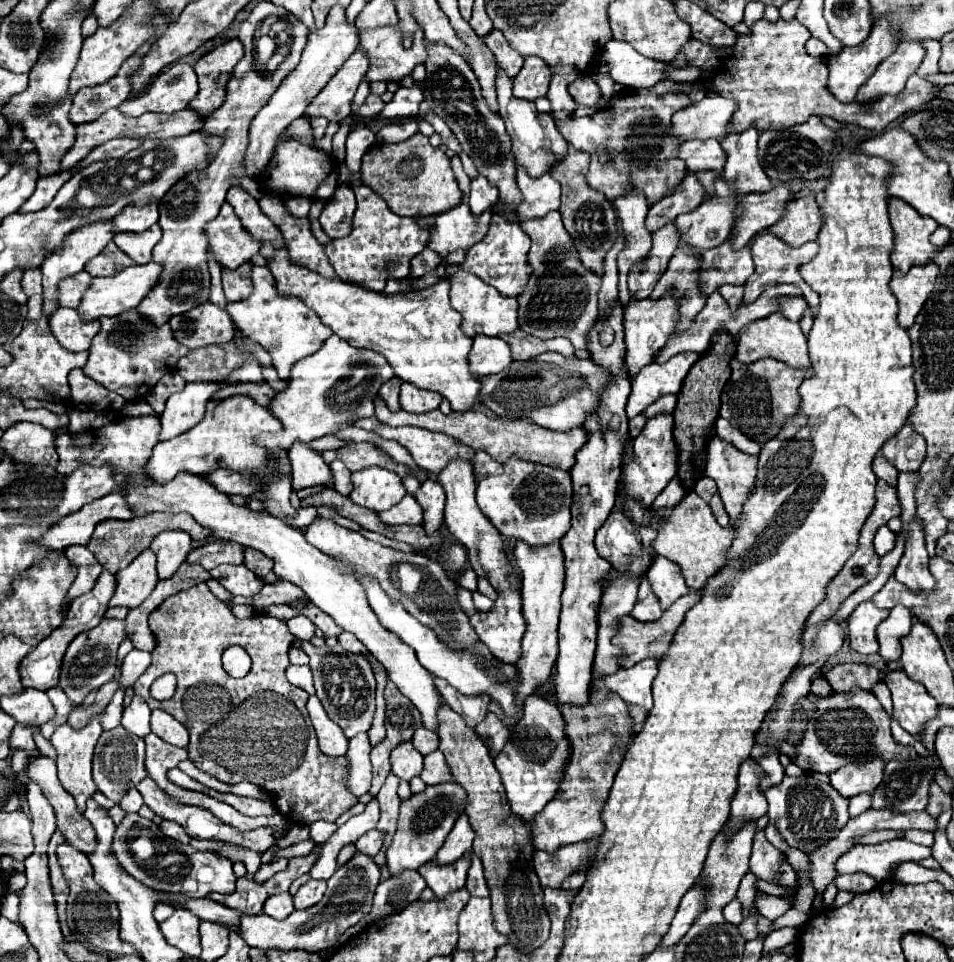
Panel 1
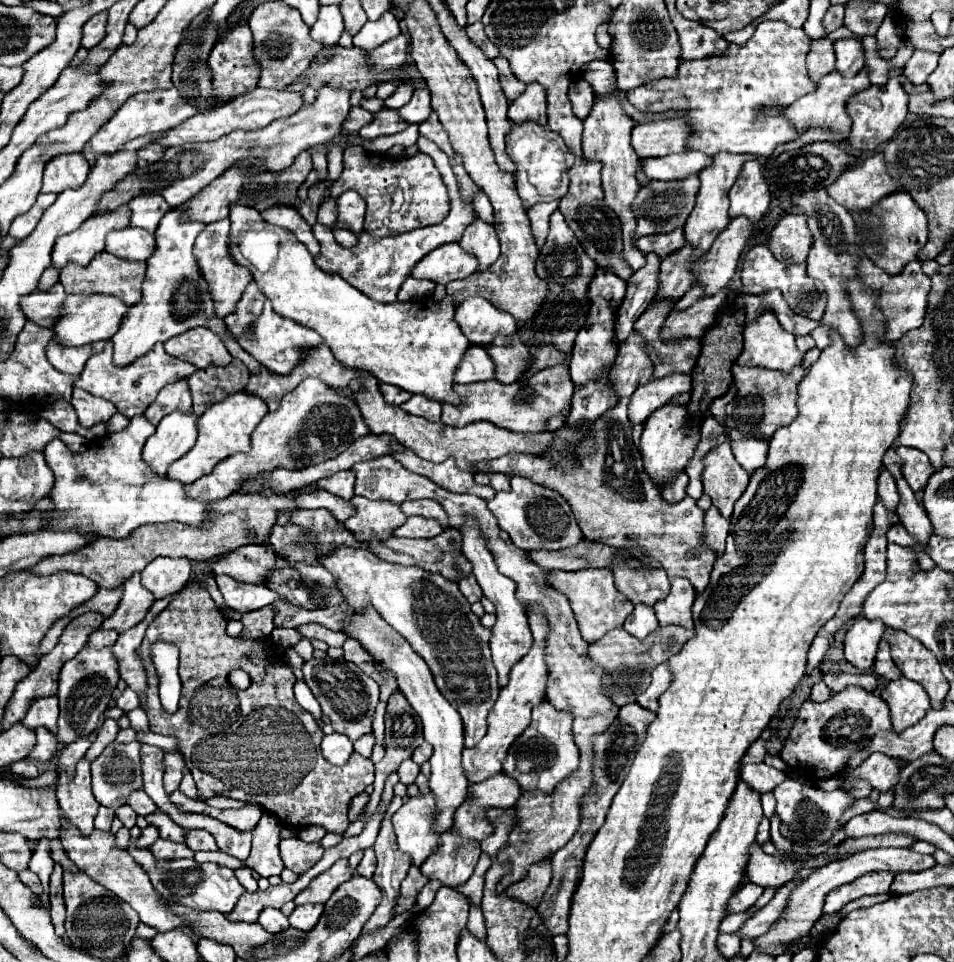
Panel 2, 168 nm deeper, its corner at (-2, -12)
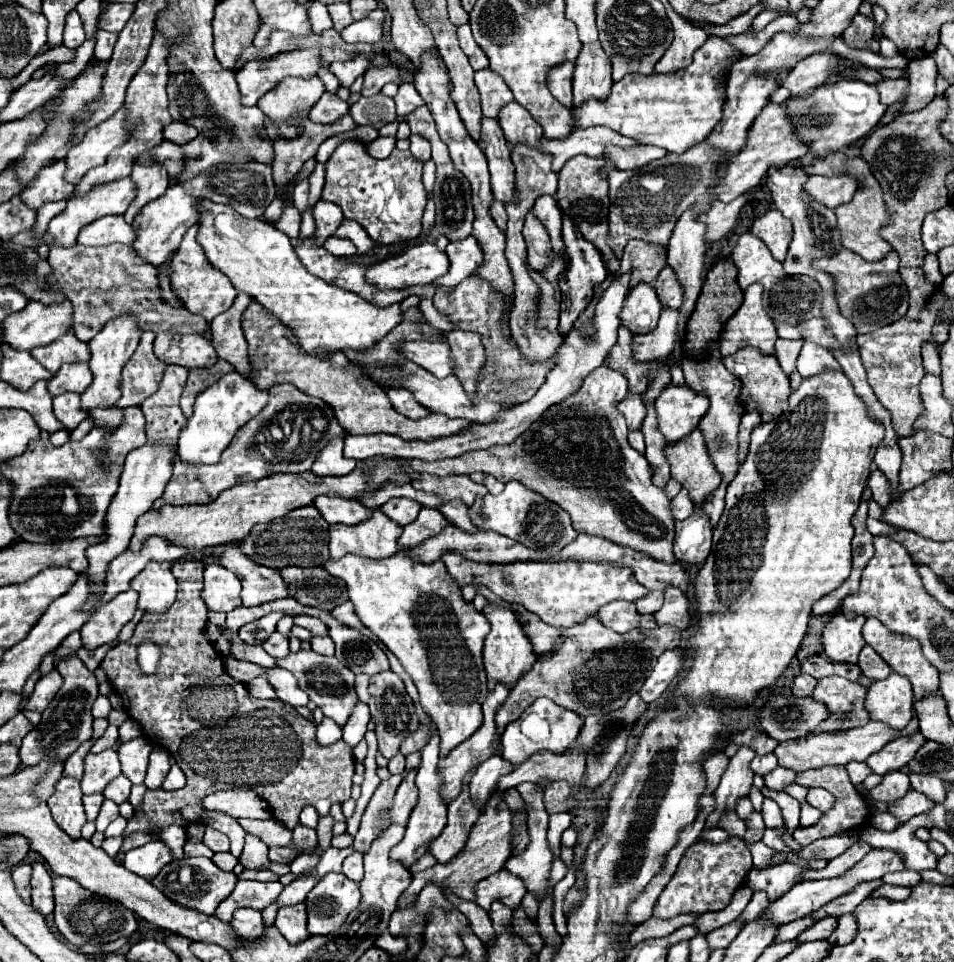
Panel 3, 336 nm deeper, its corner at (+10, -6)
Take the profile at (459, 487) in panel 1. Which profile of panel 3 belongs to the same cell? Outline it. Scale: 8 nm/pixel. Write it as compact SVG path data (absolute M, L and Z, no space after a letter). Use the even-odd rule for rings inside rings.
M487 604L485 610L483 610L483 614L485 614L485 618L491 624L491 632L485 638L485 646L483 646L483 664L485 664L489 686L505 684L505 686L515 688L515 684L519 682L519 678L523 678L523 674L527 670L531 670L531 666L535 664L535 656L531 652L531 642L523 634L523 630L517 624L517 618L513 616L511 610Z

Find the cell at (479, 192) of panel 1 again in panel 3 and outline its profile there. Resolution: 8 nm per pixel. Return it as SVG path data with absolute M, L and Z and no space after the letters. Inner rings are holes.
M473 236L459 242L451 242L445 252L449 254L447 258L451 260L451 270L443 278L437 278L433 282L435 286L457 286L463 278L471 276L483 262L481 246Z

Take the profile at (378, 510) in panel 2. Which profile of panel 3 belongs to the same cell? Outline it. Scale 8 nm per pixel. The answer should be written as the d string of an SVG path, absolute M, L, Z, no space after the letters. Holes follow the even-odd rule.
M381 510L355 526L335 524L329 528L331 558L343 558L345 554L359 554L367 558L387 558L399 550L397 540L403 532L393 520L389 520Z

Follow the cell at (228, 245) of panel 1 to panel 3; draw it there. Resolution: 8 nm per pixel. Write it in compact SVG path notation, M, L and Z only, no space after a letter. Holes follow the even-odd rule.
M195 224L183 236L183 242L181 242L177 254L171 260L171 266L167 268L167 276L171 278L171 288L175 290L175 296L183 302L183 306L191 314L201 314L207 322L211 322L215 316L219 316L221 312L229 310L229 306L233 304L233 300L235 300L235 296L239 292L235 290L235 286L231 286L231 282L229 282L229 278L225 274L221 274L219 270L209 266L203 248L195 242L197 230L199 228Z

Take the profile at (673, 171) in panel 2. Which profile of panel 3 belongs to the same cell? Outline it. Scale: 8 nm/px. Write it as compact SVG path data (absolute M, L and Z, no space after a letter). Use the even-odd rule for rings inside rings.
M607 146L605 158L611 158L615 162L615 168L619 170L635 170L645 164L649 164L655 158L663 158L667 150L661 150L657 146L629 146L629 148L619 148L619 146Z

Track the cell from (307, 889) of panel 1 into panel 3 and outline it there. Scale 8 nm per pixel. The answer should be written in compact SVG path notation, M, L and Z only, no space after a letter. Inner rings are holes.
M295 904L295 906L285 906L279 908L275 928L285 936L289 944L299 944L307 940L311 934L307 930L307 910L305 904Z

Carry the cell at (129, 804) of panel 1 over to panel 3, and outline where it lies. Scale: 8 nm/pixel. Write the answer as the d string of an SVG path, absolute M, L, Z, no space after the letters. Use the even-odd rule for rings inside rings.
M105 800L103 806L101 806L101 812L99 812L97 820L95 820L97 830L99 830L99 832L105 832L105 828L107 828L107 826L117 818L117 816L119 816L119 806L117 806L115 802Z

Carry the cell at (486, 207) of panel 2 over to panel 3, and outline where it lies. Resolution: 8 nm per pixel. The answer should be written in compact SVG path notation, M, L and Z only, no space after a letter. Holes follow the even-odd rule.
M497 200L493 202L491 216L493 216L495 224L499 226L499 230L505 230L505 226L507 226L507 212L505 212L505 206L501 202L497 202Z

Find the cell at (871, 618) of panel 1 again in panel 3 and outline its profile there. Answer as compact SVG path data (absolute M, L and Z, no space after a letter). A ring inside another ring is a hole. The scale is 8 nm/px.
M835 614L825 624L821 634L825 654L833 662L857 664L857 656L865 646L865 640L861 636L863 624L865 624L863 616L857 616L855 620L847 620L843 614Z

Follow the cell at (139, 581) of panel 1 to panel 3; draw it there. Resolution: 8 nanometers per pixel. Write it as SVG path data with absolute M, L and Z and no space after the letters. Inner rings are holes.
M127 590L117 594L111 602L107 602L107 606L99 606L99 610L95 610L95 614L91 614L81 628L83 648L95 650L117 640L119 630L133 618L137 610L137 596L139 594L135 590Z

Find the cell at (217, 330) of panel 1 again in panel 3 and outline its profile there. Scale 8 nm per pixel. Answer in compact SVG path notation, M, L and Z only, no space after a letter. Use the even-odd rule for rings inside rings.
M159 332L153 352L161 362L183 368L207 368L217 360L217 352L211 342L199 334L181 336L173 332Z

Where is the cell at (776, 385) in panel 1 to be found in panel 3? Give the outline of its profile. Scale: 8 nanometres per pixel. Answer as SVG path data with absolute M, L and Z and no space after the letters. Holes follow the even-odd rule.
M745 346L745 348L739 348L731 356L725 356L723 362L725 362L727 370L731 374L735 374L737 378L741 378L741 382L743 382L739 404L745 410L759 410L763 422L771 422L779 414L787 412L787 398L791 394L789 378L779 368L779 362L777 362L775 356L769 356L769 354L763 354L761 350L755 350L751 346Z

